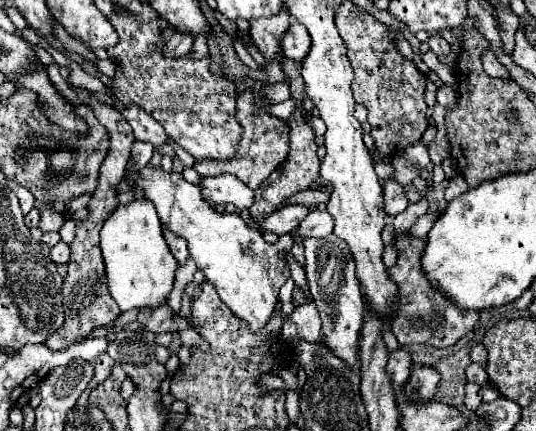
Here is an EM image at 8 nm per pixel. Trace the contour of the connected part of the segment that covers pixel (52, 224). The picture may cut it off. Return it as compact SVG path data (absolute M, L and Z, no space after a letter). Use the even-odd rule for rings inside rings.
M52 206L40 208L40 222L38 222L38 228L40 228L42 232L46 232L46 230L58 230L62 224L64 224L64 216L58 214Z

